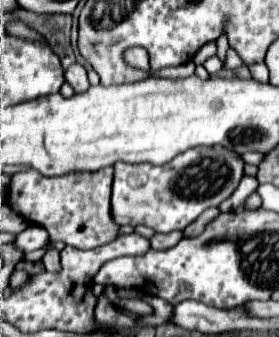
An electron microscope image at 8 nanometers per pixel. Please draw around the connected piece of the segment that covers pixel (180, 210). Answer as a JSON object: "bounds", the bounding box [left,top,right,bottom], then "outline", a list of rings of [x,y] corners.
{"bounds":[112,147,244,233],"outline":[[[196,147],[192,151],[184,151],[176,155],[166,165],[152,165],[152,163],[116,163],[114,165],[114,187],[112,187],[112,215],[118,225],[146,225],[152,227],[156,233],[170,233],[182,231],[192,221],[196,221],[208,207],[218,207],[224,199],[234,193],[238,181],[244,177],[244,161],[234,151],[224,147]]]}

